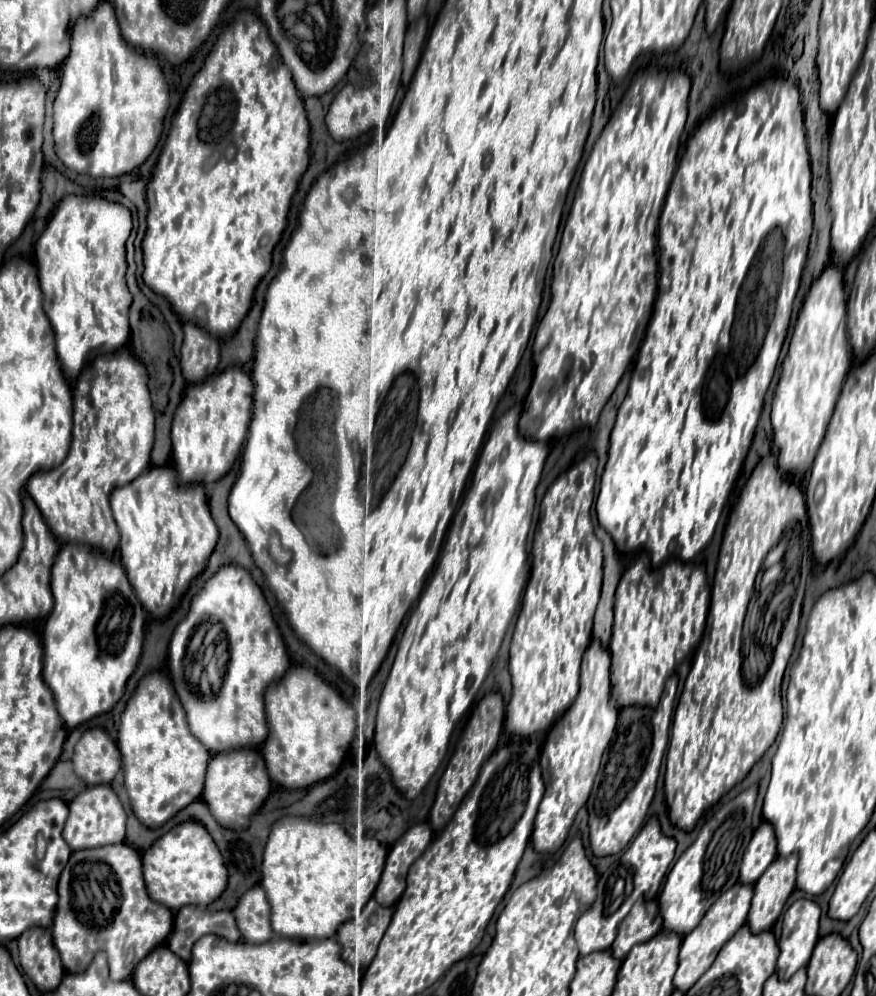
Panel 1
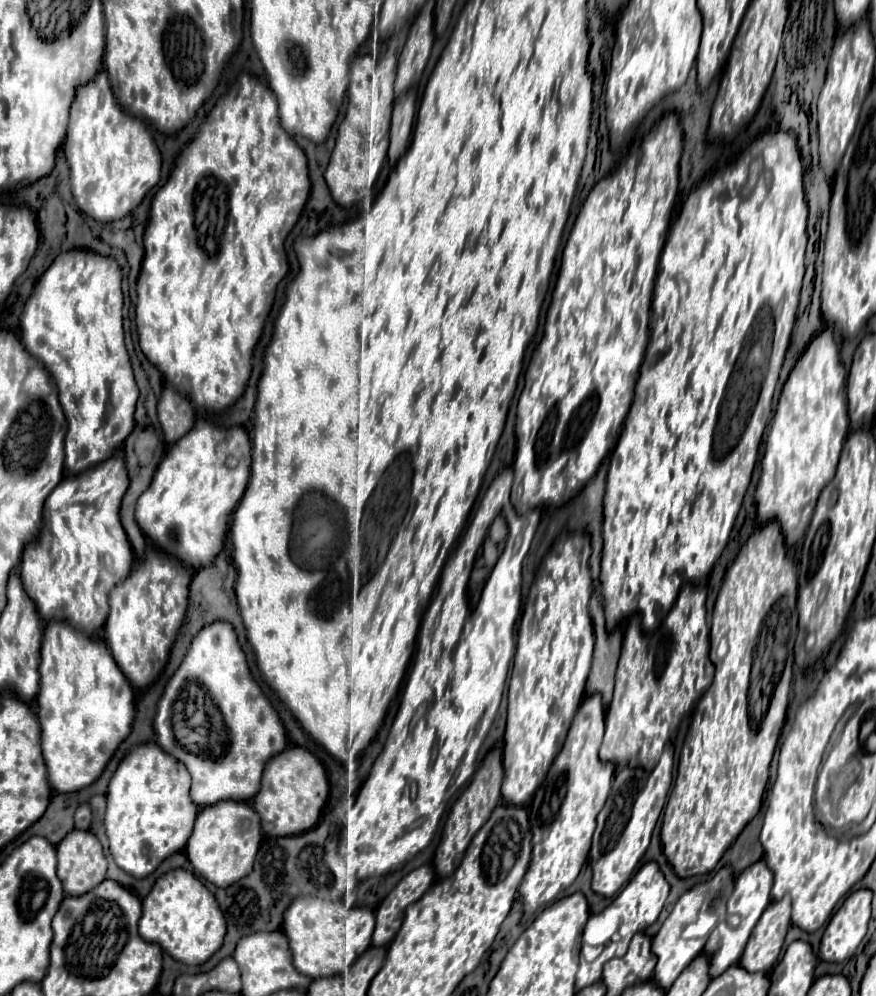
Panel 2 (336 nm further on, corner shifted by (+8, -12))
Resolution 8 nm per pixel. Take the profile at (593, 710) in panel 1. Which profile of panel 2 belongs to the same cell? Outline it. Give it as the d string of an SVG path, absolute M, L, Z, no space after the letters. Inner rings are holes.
M592 695L586 697L580 705L562 751L558 753L544 783L528 805L532 829L532 861L518 891L524 903L522 923L528 923L528 919L540 907L552 903L562 891L566 891L576 881L588 859L596 817L610 795L614 777L614 767L598 759L602 735L604 705L600 695Z

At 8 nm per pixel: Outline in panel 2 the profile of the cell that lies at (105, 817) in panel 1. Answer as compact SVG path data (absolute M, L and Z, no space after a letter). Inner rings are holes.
M70 831L60 845L58 851L58 879L62 881L64 895L84 895L86 891L92 891L106 879L106 859L102 853L102 845L90 831Z

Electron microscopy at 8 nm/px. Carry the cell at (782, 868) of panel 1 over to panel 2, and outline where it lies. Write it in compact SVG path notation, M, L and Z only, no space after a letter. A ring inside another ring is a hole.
M790 899L772 901L754 927L740 965L750 973L770 973L790 927Z

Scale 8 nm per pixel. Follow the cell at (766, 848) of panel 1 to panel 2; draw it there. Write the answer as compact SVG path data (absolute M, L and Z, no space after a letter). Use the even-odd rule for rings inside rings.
M758 861L754 865L750 865L748 869L744 869L734 883L734 893L728 899L728 915L722 923L718 923L718 927L712 931L704 953L710 957L710 977L718 977L722 975L728 967L736 965L742 957L742 951L746 949L748 937L752 933L752 929L756 927L758 919L762 917L762 911L766 911L766 907L772 903L770 897L770 889L772 889L772 871L766 867L764 861Z

